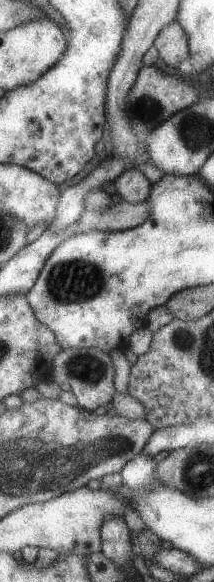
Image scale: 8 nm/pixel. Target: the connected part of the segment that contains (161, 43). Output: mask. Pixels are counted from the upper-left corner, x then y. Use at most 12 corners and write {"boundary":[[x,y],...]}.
{"boundary":[[179,22],[165,26],[154,47],[167,66],[187,67],[189,42]]}

